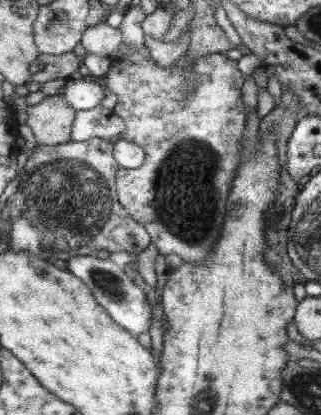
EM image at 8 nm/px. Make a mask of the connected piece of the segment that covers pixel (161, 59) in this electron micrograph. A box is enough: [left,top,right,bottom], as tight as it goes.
[142,31,190,66]

